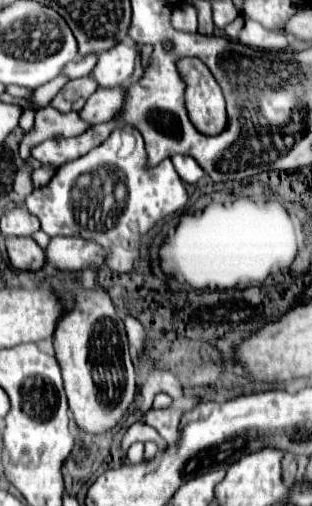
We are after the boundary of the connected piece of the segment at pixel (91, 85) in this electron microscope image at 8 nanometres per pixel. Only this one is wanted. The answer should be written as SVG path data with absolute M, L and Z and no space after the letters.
M90 77L74 79L74 81L68 81L68 83L58 91L58 95L50 101L50 105L56 107L56 109L62 111L62 113L80 111L80 107L84 107L86 99L88 99L94 91L96 91L96 83L94 83Z

